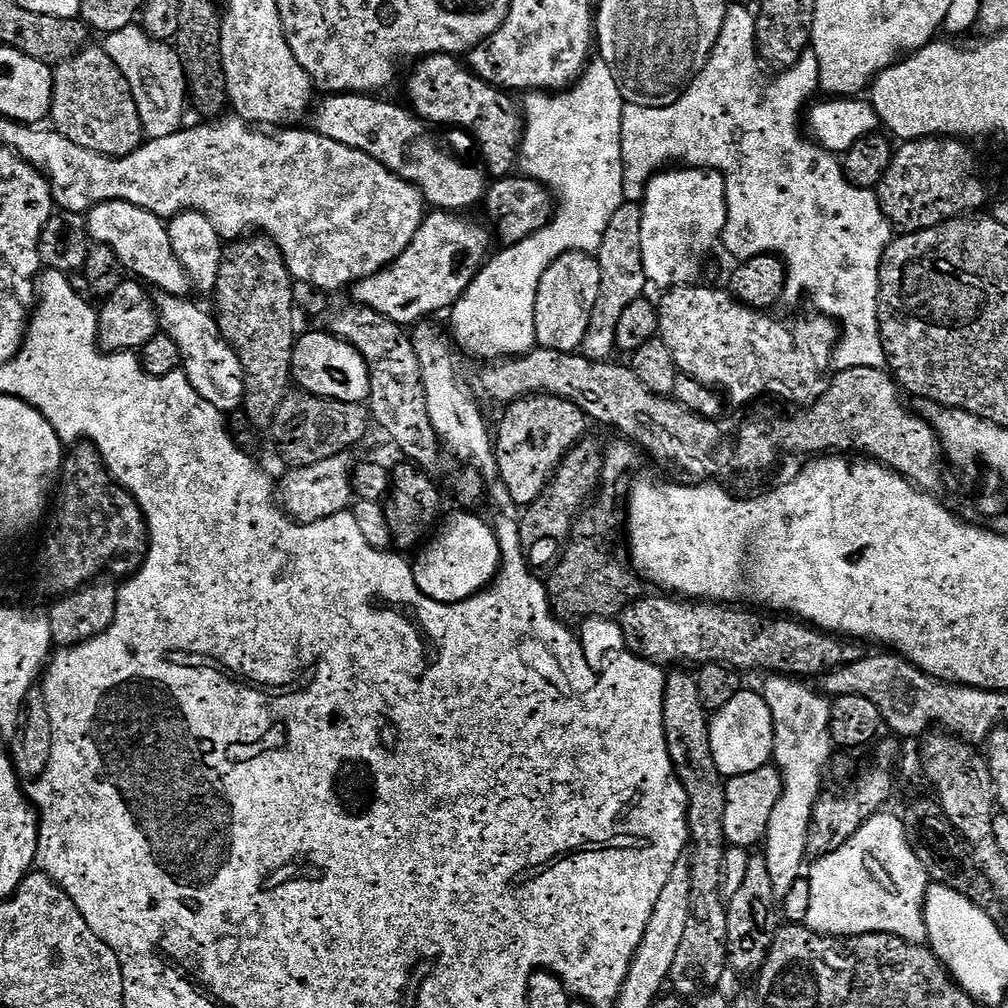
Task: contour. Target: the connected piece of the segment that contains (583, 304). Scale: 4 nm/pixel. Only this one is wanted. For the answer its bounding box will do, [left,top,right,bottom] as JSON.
[534,252,600,352]

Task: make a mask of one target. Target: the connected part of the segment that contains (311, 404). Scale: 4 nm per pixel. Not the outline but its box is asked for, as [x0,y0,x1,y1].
[270,390,370,469]

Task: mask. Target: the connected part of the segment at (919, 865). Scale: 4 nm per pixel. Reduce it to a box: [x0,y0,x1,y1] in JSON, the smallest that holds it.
[810,814,930,944]

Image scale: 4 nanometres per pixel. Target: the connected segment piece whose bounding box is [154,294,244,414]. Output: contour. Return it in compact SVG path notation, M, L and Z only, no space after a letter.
M160 294L154 300L160 318L160 328L167 332L178 345L182 371L188 377L190 386L198 390L210 406L220 412L231 414L244 403L244 372L238 354L225 342L219 332L217 317L211 311L203 312L192 298Z

